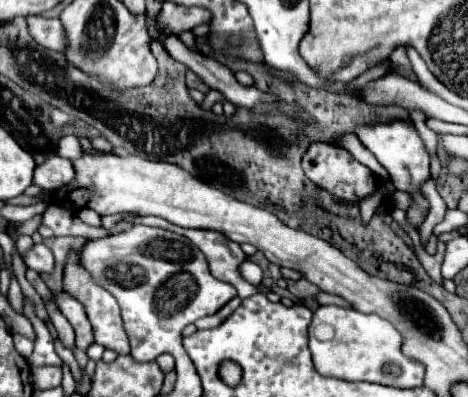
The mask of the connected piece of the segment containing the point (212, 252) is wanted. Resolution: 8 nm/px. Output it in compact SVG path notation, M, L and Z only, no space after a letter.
M155 216L128 217L122 221L131 222L135 225L142 224L159 227L187 236L207 256L211 274L215 278L223 280L223 282L233 284L237 288L237 292L239 292L239 298L247 298L258 292L256 286L249 284L237 272L239 262L243 262L246 259L246 255L240 245L236 242L231 242L227 236L223 236L223 234L219 234L215 230L187 230L187 228L175 226L175 224L171 224L171 222Z

